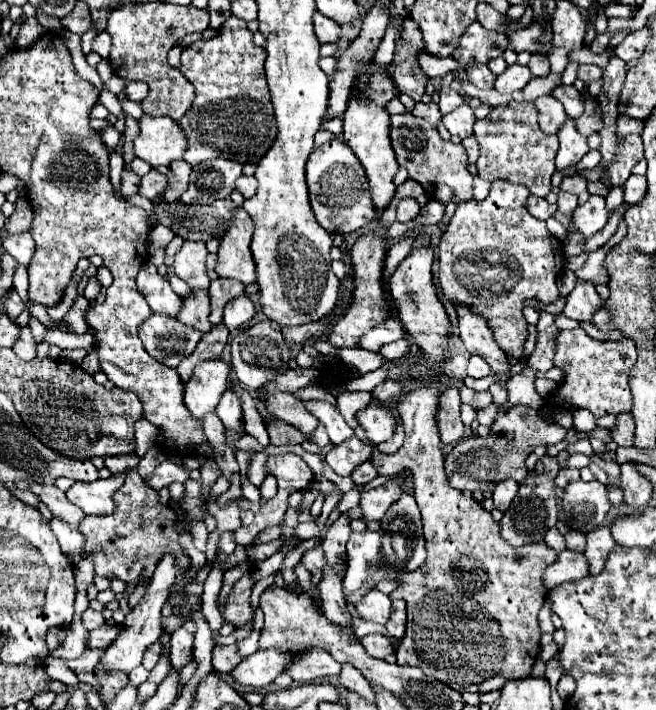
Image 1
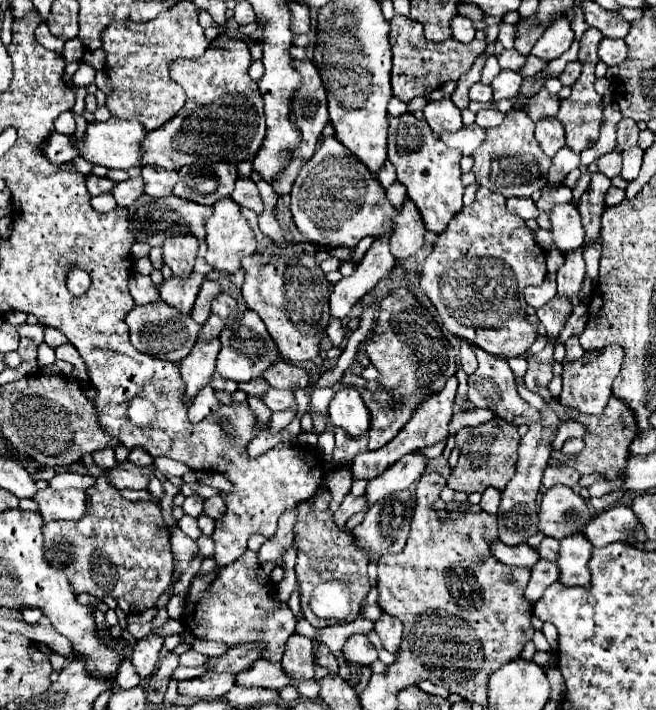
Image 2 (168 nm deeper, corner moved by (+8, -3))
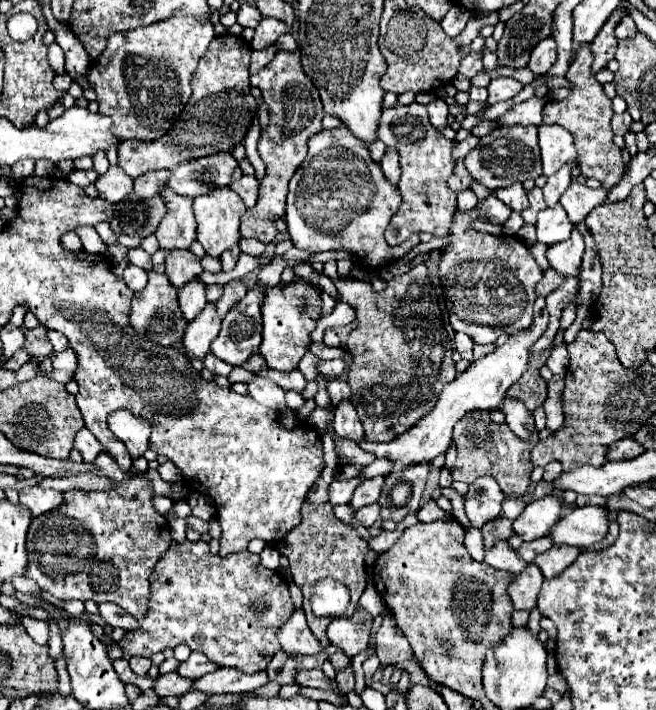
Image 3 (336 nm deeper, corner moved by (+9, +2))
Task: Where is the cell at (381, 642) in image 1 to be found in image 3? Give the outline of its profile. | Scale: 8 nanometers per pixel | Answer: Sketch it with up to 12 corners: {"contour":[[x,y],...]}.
{"contour":[[359,608],[325,634],[349,658],[367,648],[373,616]]}

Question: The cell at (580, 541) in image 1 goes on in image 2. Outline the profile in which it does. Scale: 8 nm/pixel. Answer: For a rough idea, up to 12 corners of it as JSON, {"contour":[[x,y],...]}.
{"contour":[[544,537],[536,547],[542,559],[558,559],[558,539]]}

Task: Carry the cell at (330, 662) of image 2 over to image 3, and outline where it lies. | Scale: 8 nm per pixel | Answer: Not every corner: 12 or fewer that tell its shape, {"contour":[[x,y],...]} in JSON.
{"contour":[[295,610],[277,632],[289,654],[317,654],[317,638]]}

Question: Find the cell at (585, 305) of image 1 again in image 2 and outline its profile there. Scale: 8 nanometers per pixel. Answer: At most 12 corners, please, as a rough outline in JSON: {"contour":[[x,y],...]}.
{"contour":[[582,251],[566,253],[558,293],[578,303],[584,275]]}

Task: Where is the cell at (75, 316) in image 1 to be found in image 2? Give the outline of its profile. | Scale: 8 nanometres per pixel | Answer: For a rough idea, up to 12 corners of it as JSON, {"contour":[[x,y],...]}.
{"contour":[[46,327],[44,343],[52,349],[66,343],[66,335]]}

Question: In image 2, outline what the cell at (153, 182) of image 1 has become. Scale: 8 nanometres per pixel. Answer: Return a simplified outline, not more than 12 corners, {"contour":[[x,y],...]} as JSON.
{"contour":[[142,177],[126,179],[112,189],[120,207],[142,195]]}

